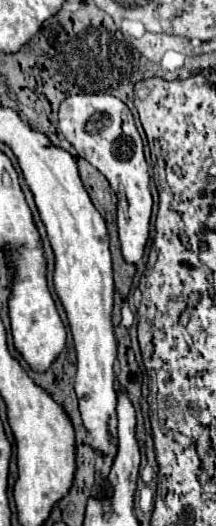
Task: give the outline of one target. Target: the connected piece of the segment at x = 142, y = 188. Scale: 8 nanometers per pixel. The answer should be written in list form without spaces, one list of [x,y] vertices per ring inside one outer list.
[[[74,94],[60,104],[60,130],[74,150],[98,168],[118,196],[118,234],[122,256],[126,262],[136,264],[144,256],[150,236],[152,194],[148,164],[142,152],[142,138],[134,126],[128,106],[110,94]]]

